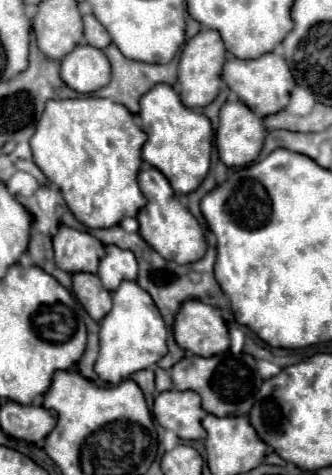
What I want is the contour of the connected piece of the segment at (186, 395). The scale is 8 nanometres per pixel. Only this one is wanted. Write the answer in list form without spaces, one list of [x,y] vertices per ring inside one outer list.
[[[166,390],[160,392],[154,400],[154,418],[156,422],[172,430],[182,440],[204,440],[206,430],[202,428],[202,416],[206,412],[200,406],[200,396],[196,392],[180,392],[180,390]]]

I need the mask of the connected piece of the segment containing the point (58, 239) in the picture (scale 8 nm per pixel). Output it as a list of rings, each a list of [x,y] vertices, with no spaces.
[[[60,226],[54,236],[54,254],[58,268],[74,272],[96,272],[98,262],[104,256],[104,246],[88,232],[80,232],[68,226]]]

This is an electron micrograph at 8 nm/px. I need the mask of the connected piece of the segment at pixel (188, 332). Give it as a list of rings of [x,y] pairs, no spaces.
[[[200,300],[182,304],[174,322],[174,338],[180,348],[198,356],[214,356],[230,346],[228,327],[220,310]]]

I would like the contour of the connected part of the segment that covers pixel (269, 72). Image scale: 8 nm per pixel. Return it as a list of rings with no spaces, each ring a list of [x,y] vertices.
[[[268,52],[268,54],[262,54],[260,58],[256,60],[228,60],[224,64],[224,72],[222,72],[222,78],[224,82],[228,84],[228,88],[232,92],[238,94],[238,98],[258,116],[268,116],[268,114],[274,114],[274,112],[280,112],[286,108],[288,100],[290,100],[290,90],[294,88],[294,78],[292,78],[292,72],[286,64],[286,60],[280,56],[280,54],[274,54],[274,52]]]

